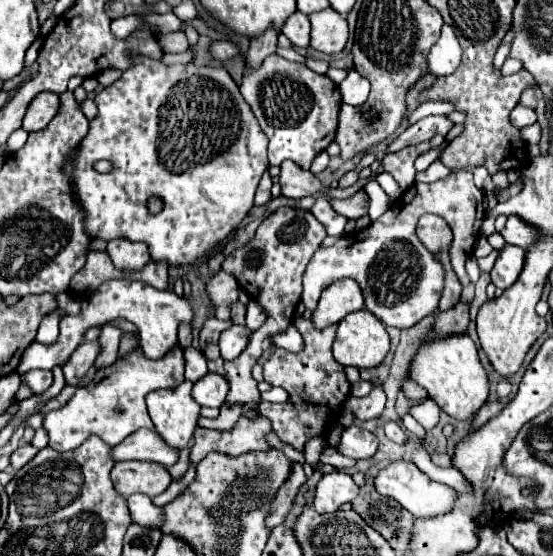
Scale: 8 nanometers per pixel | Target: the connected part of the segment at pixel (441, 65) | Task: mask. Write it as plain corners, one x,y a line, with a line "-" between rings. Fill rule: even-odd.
444,23
442,27
446,27
438,39
438,43
432,47
432,61
430,61
430,67
432,67
432,75
438,75
438,77
446,77
446,75
452,75
460,61
462,61
462,45
456,37
456,33
450,29
452,25

